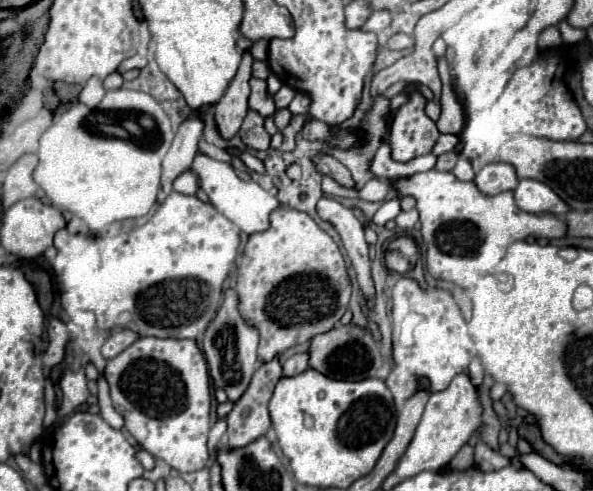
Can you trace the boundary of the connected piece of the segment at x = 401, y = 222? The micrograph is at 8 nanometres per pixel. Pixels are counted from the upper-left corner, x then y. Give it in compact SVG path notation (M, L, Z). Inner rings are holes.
M411 209L411 211L401 211L401 213L395 217L395 223L397 223L397 227L401 227L401 229L413 229L415 223L417 223L417 219L419 219L417 209Z

